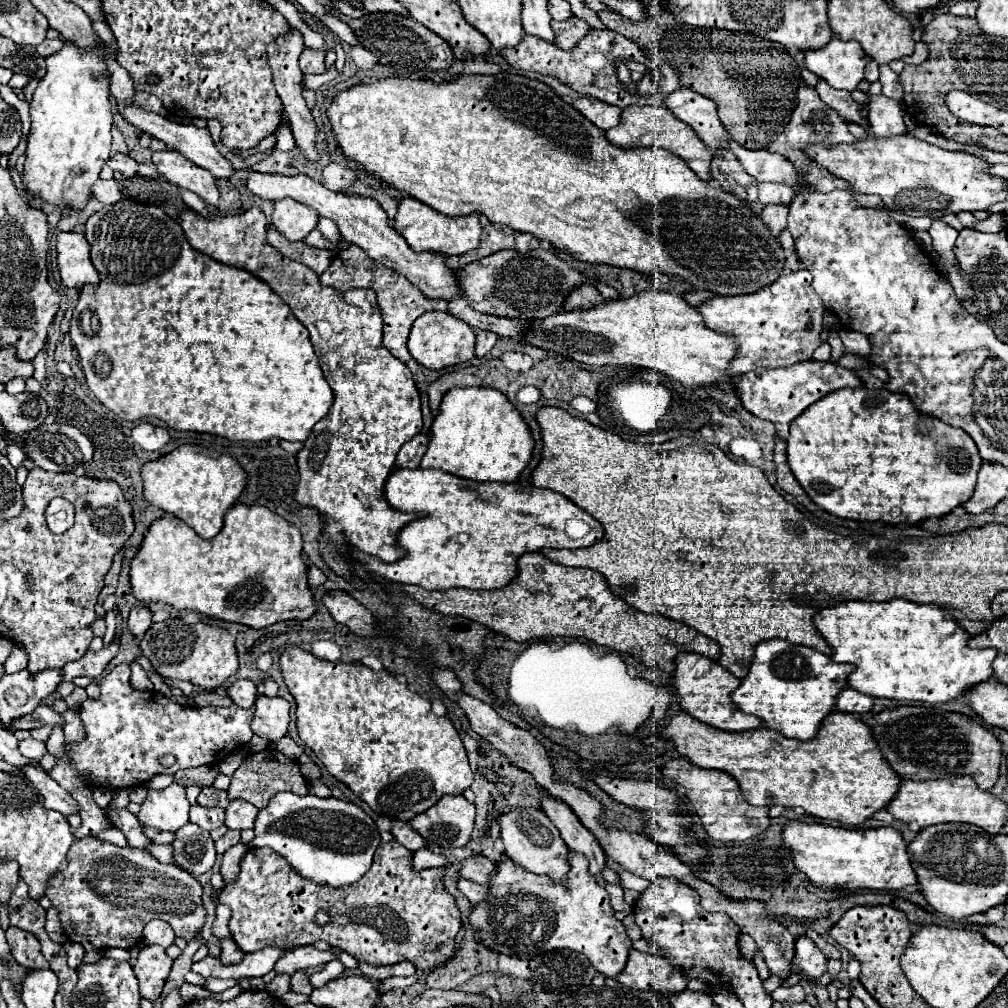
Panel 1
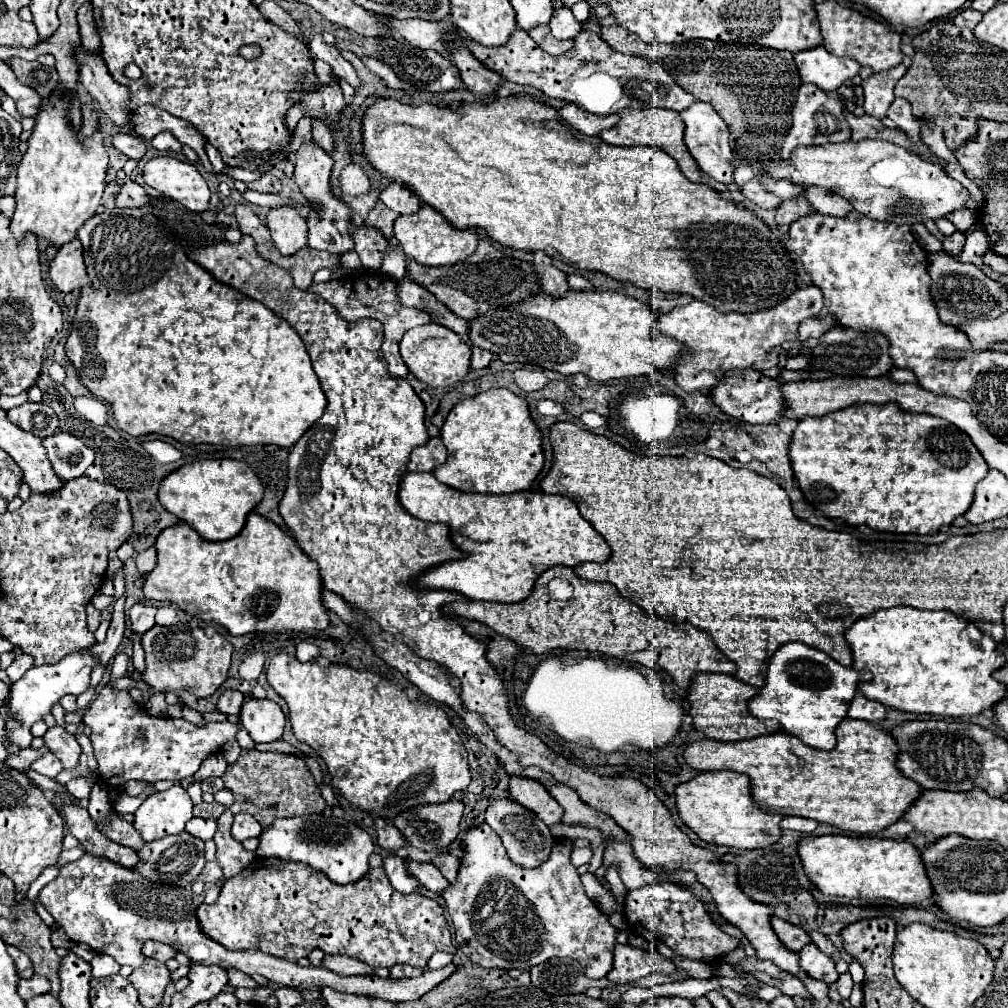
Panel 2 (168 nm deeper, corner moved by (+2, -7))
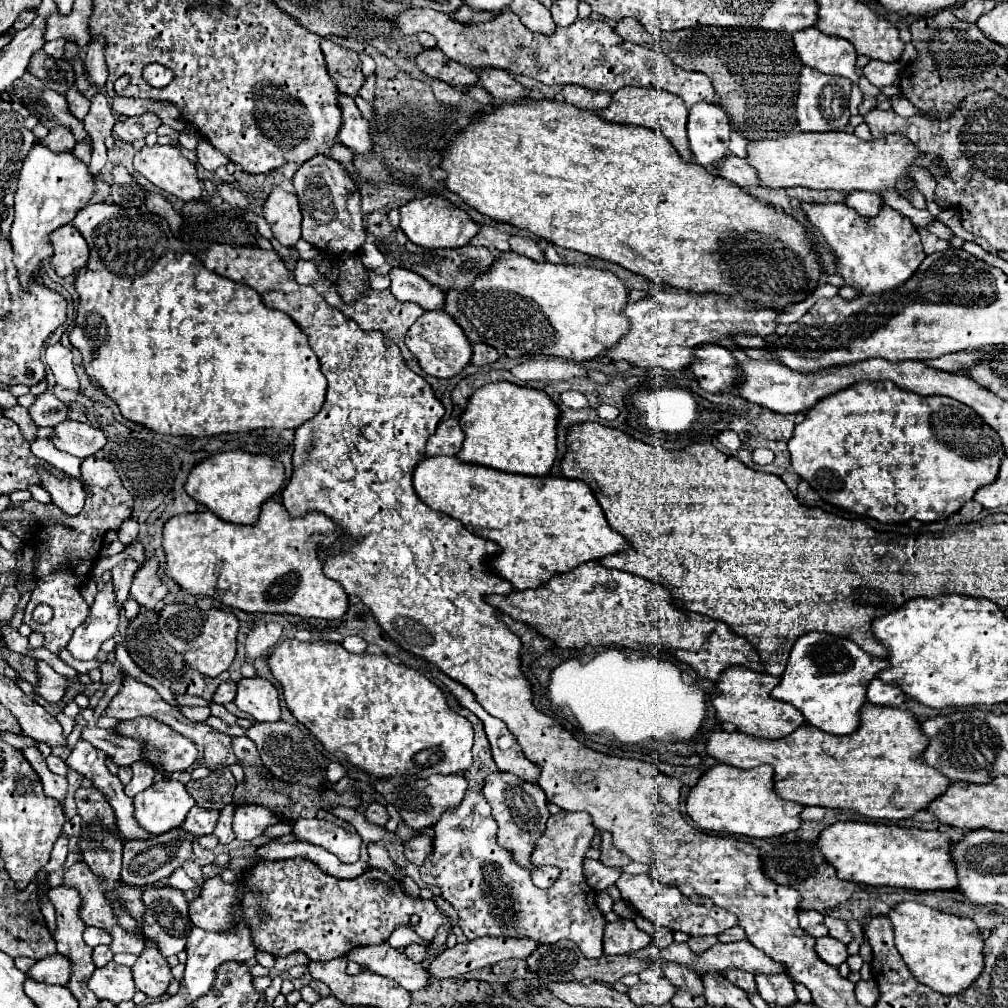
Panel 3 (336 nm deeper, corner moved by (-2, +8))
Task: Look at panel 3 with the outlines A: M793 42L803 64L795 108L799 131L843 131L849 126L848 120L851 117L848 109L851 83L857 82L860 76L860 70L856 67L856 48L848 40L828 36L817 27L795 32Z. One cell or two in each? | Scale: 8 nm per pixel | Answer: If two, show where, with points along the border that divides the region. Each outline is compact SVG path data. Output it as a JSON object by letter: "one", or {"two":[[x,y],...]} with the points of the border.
{"A":{"two":[[803,67],[807,66],[818,69],[826,74],[843,76],[851,82]]}}

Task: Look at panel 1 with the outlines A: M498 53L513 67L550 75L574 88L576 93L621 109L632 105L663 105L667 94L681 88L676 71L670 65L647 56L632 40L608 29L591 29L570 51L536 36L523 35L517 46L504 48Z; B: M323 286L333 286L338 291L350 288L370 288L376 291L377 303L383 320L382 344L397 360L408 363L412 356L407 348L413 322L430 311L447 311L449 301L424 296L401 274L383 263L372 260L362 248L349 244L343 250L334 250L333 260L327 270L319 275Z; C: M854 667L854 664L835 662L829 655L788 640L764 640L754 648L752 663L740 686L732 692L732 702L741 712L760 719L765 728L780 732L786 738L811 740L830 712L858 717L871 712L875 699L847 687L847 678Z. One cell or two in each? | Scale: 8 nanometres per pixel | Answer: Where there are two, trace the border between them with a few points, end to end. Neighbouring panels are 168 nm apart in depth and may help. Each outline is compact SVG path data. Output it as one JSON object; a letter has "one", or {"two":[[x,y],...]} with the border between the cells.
{"A":"one","B":"one","C":{"two":[[846,687],[835,696],[835,710]]}}

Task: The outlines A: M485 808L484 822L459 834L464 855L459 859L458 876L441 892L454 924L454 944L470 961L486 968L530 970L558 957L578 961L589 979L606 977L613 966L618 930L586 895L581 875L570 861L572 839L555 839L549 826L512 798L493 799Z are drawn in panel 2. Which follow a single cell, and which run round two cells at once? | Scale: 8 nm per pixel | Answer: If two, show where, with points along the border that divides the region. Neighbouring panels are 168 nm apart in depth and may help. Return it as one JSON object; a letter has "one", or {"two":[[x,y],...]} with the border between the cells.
{"A":{"two":[[484,822],[498,836],[508,857],[526,868],[533,868],[545,861],[555,839]]}}

